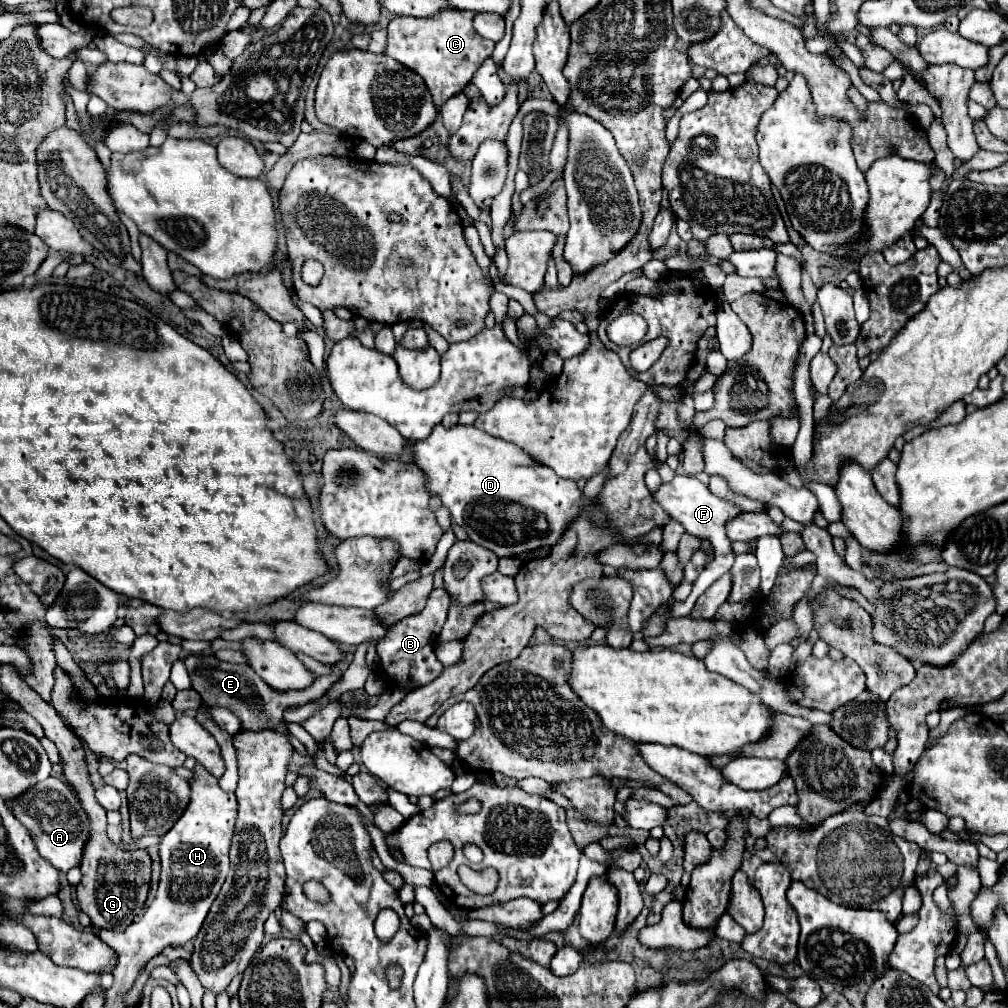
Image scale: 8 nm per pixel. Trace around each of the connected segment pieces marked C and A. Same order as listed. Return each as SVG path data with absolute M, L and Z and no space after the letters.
M445 10L431 20L395 16L387 26L389 36L385 54L399 60L425 80L437 108L441 108L441 104L451 96L465 90L477 68L483 64L485 58L491 56L495 48L495 42L477 36L473 28L473 16L475 12Z
M51 776L41 782L41 790L37 786L33 792L27 792L21 800L17 800L17 804L13 804L13 814L33 836L39 854L49 860L57 870L67 872L81 864L83 848L91 834L89 818L81 808L77 794L59 778Z

